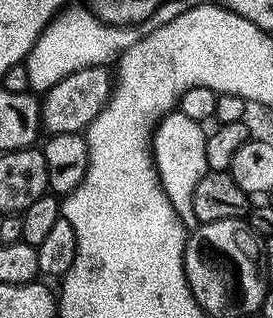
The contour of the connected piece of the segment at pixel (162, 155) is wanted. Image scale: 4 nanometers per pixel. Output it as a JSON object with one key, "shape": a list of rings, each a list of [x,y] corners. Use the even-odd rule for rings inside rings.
{"shape":[[[177,109],[158,119],[152,131],[153,166],[158,174],[158,181],[172,209],[178,214],[178,220],[187,229],[199,226],[198,218],[192,213],[192,193],[208,170],[206,136],[203,124],[192,121],[192,117],[184,117],[184,113]]]}

